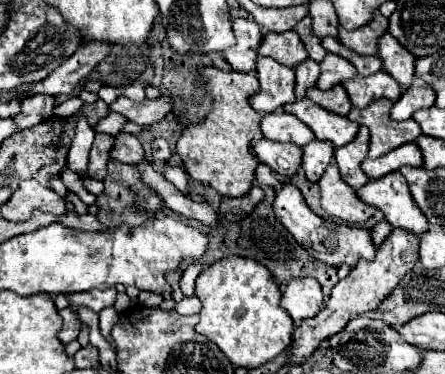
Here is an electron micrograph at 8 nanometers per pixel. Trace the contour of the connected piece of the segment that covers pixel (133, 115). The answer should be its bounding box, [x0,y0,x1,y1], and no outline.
[109,97,171,125]

